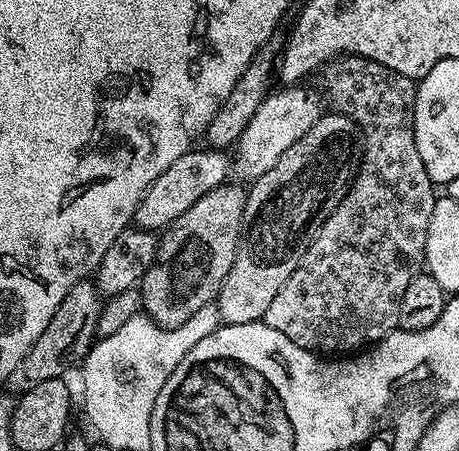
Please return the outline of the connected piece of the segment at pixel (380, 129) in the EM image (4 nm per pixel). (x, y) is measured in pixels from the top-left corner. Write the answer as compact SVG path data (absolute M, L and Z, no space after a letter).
M349 54L326 63L322 67L322 74L323 90L327 93L328 100L331 101L330 109L336 114L349 116L359 126L359 133L363 135L363 156L359 163L359 171L355 173L355 178L351 181L346 196L341 200L341 204L337 204L333 213L324 218L321 228L309 244L305 256L301 256L301 264L297 264L293 276L289 276L289 280L285 280L285 284L281 284L281 288L277 291L277 296L273 296L269 308L265 308L265 316L261 321L269 328L277 328L277 332L281 332L281 336L289 336L289 340L293 340L293 344L297 344L301 348L316 351L323 356L343 356L348 352L362 351L364 348L380 342L385 335L400 329L401 296L405 296L405 288L409 288L409 280L413 280L424 265L423 249L429 232L429 220L433 216L437 191L431 187L432 171L425 168L425 164L421 160L421 152L417 152L417 140L415 139L416 83L412 79L401 76L401 72L393 72L393 68L385 68L385 64L377 64L373 60L359 58L355 54Z

